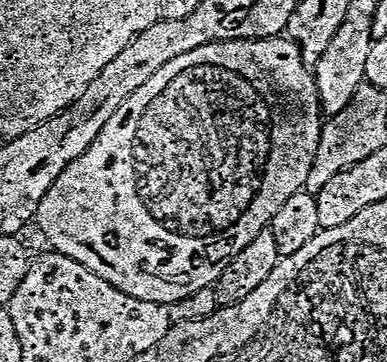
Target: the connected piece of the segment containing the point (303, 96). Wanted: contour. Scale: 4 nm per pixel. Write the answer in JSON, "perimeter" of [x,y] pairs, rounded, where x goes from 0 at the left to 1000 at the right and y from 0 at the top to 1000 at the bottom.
{"perimeter":[[[744,102],[703,108],[597,108],[589,119],[540,119],[517,135],[496,135],[496,146],[475,146],[475,157],[455,157],[455,169],[434,169],[393,224],[372,224],[300,312],[289,312],[289,334],[258,356],[258,378],[238,390],[238,401],[155,489],[145,489],[145,511],[114,533],[114,555],[103,555],[103,577],[93,597],[93,627],[132,671],[137,691],[155,704],[186,710],[186,721],[207,721],[217,743],[238,743],[248,765],[279,776],[310,809],[331,809],[331,820],[351,820],[362,831],[393,831],[437,843],[455,831],[475,831],[475,820],[496,820],[514,798],[553,793],[563,768],[579,754],[587,727],[610,713],[674,638],[690,635],[698,613],[724,588],[734,555],[788,519],[796,478],[806,478],[806,456],[817,445],[817,412],[832,376],[832,282],[822,265],[822,238],[811,221],[809,193],[783,157],[780,141]]]}

